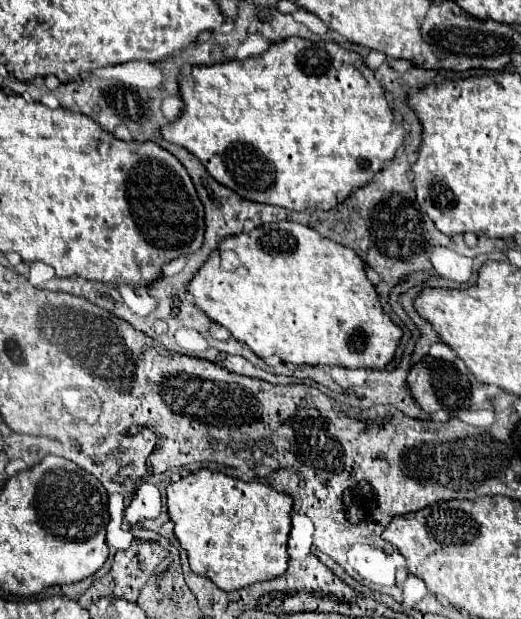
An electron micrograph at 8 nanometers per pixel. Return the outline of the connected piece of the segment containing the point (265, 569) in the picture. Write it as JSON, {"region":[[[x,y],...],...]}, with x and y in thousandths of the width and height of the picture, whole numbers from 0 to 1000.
{"region":[[[388,758],[322,784],[322,832],[334,842],[334,864],[361,890],[365,919],[399,932],[426,955],[453,955],[495,939],[537,932],[553,919],[549,874],[557,861],[560,803],[495,777],[464,777],[430,764]]]}

